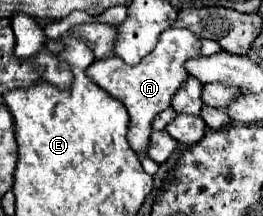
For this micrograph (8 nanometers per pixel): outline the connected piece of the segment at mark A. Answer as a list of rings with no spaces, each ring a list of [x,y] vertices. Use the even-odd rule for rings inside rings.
[[[168,28],[160,34],[158,44],[152,50],[152,54],[142,58],[136,66],[128,66],[120,58],[112,56],[112,58],[106,58],[106,60],[94,60],[86,70],[86,74],[100,88],[104,88],[110,96],[114,96],[116,100],[120,100],[126,106],[126,110],[130,114],[128,142],[136,150],[136,154],[140,156],[140,162],[142,162],[144,170],[150,176],[154,176],[158,172],[158,164],[152,162],[144,154],[144,148],[148,146],[148,138],[150,138],[150,132],[152,132],[152,120],[154,120],[156,114],[160,114],[162,110],[166,110],[170,106],[172,96],[176,94],[176,90],[188,78],[184,62],[188,58],[196,58],[196,56],[200,56],[200,38],[194,36],[190,30],[184,30],[184,28]]]

